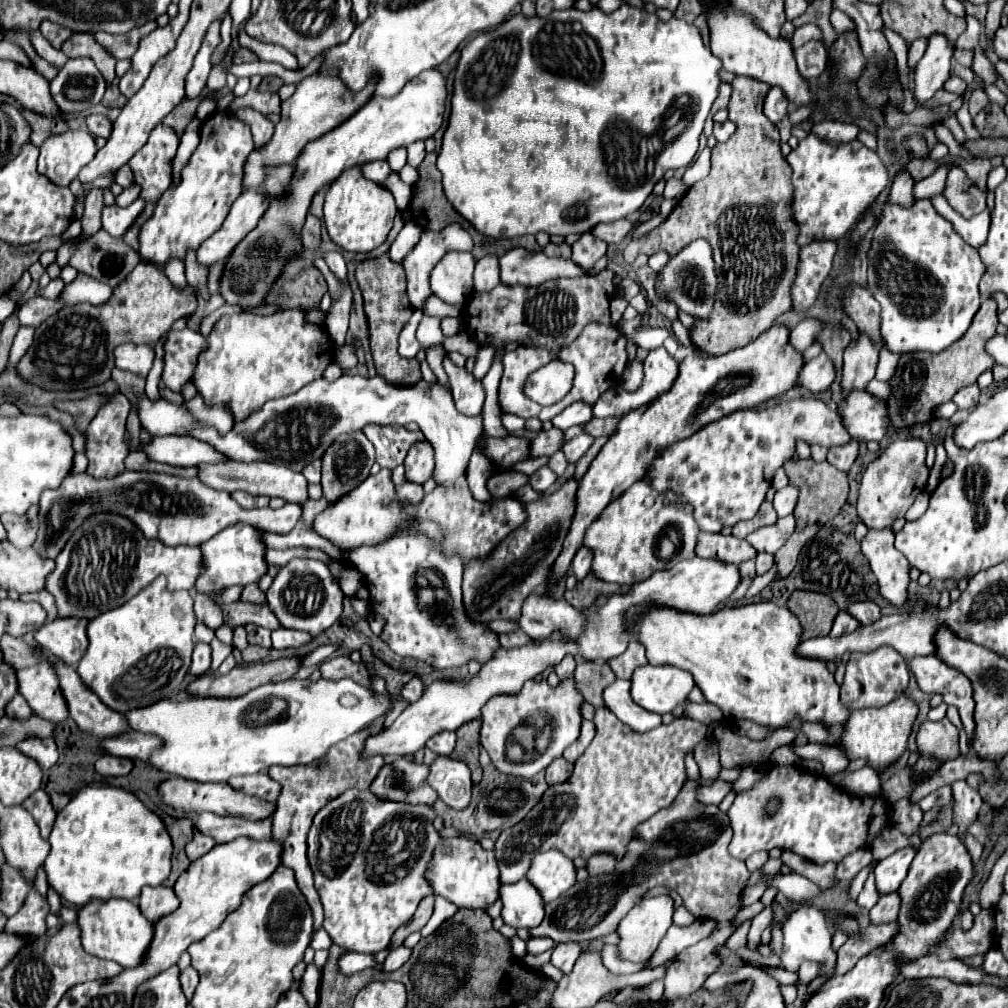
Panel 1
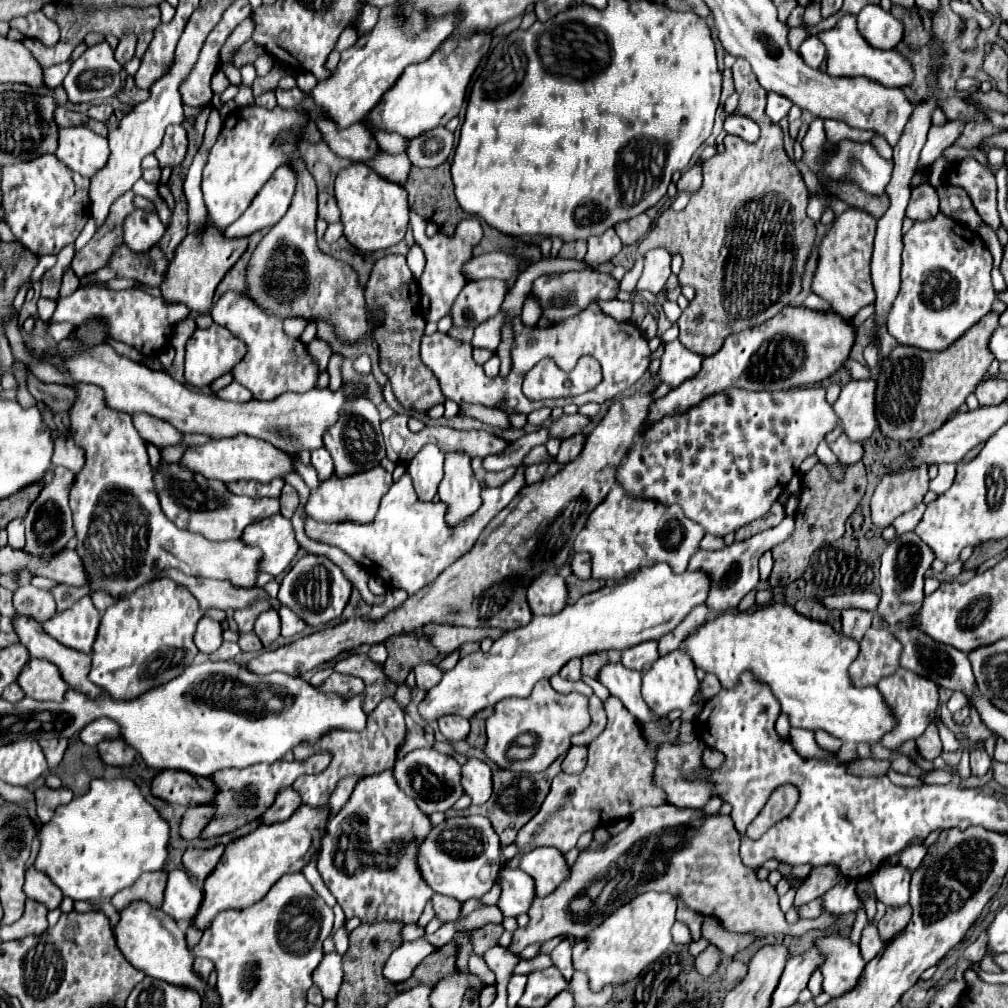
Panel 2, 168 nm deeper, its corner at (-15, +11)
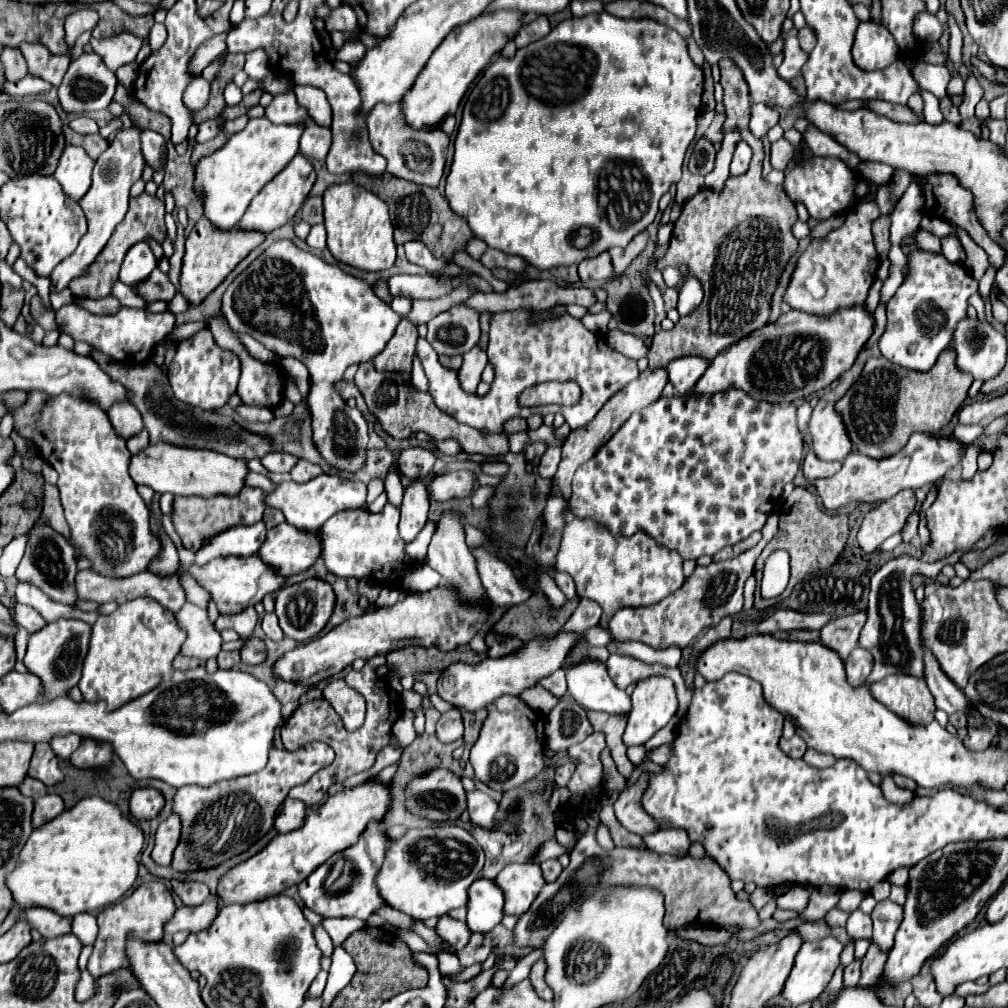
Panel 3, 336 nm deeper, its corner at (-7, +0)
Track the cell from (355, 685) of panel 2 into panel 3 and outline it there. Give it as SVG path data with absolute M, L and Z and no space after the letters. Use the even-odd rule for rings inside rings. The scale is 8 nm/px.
M378 655L378 657L372 657L370 661L366 661L361 671L352 670L345 677L346 683L358 691L365 699L366 702L366 721L364 725L356 731L356 733L348 733L342 725L342 720L338 717L338 713L334 711L331 704L324 698L308 701L304 705L300 705L280 727L280 737L282 737L282 743L288 751L296 751L298 747L306 745L306 743L312 743L312 741L324 741L326 745L330 745L336 753L336 759L332 761L332 765L320 769L308 783L300 785L300 787L294 787L290 791L290 797L292 799L300 799L304 801L308 807L312 805L318 805L324 795L328 793L330 785L334 783L342 783L344 779L348 779L350 775L354 773L362 773L362 771L368 771L374 761L376 761L376 755L382 747L386 747L390 743L390 727L394 725L394 721L400 717L402 713L402 707L400 703L390 695L394 693L392 687L388 687L382 677L378 677L374 673L374 669L378 665L384 665L386 663L386 657L384 655Z

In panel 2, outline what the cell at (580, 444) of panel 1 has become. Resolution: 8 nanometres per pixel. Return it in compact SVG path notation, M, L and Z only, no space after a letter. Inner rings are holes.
M574 434L574 436L566 438L566 440L562 440L556 462L560 462L560 464L572 462L572 458L576 458L576 454L580 454L582 446L584 446L584 436L582 434Z

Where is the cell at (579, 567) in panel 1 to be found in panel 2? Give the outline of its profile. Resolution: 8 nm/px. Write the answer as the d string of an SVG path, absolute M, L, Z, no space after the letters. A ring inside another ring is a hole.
M574 554L570 566L572 566L572 574L578 576L580 580L590 578L590 558L588 558L588 554Z

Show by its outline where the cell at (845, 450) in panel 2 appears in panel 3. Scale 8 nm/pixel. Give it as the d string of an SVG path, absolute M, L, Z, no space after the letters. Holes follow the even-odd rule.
M812 451L810 453L806 453L806 457L804 457L804 465L802 465L802 469L804 469L804 475L806 475L806 479L808 481L814 481L814 479L818 479L818 477L832 477L834 473L838 473L840 471L840 465L842 465L842 461L820 461Z

